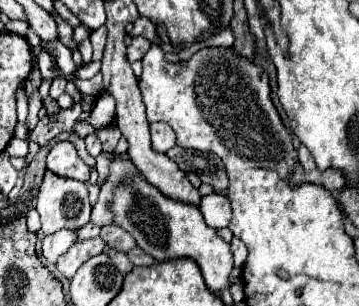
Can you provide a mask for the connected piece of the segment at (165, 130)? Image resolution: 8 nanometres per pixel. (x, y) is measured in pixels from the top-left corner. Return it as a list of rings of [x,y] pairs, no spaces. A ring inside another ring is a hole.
[[[150,123],[150,133],[152,133],[152,147],[160,153],[166,153],[176,145],[176,133],[168,123]]]

